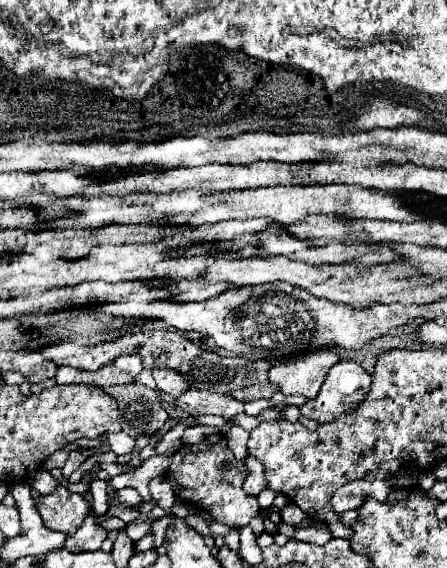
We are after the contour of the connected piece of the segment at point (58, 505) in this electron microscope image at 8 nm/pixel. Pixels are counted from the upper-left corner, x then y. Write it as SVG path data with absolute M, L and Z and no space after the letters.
M57 486L51 494L35 500L35 508L43 518L45 528L53 532L65 532L73 536L89 514L89 504L81 494L69 492L65 486Z

